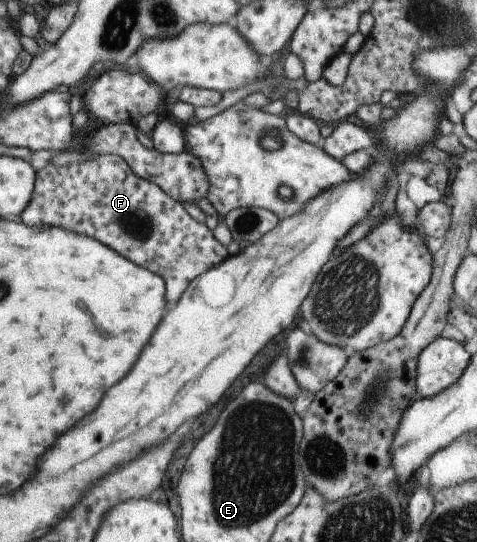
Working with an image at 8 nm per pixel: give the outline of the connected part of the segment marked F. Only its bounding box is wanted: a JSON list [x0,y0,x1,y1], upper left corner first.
[18,154,228,303]

